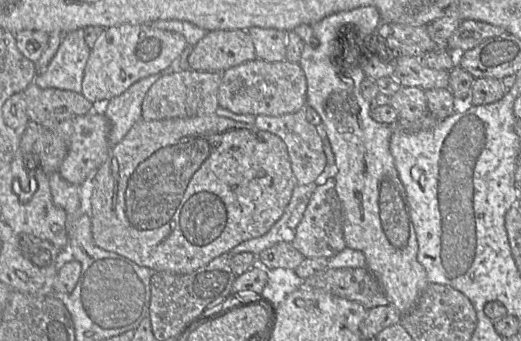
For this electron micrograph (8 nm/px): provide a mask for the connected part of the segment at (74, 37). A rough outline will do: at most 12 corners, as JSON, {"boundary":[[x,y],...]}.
{"boundary":[[84,29],[64,34],[42,89],[81,93],[90,51]]}

